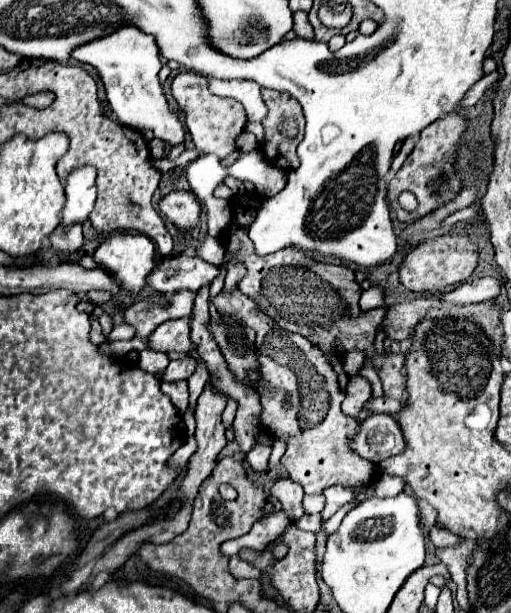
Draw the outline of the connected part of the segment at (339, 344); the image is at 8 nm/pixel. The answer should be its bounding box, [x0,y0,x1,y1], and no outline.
[223,196,407,394]

